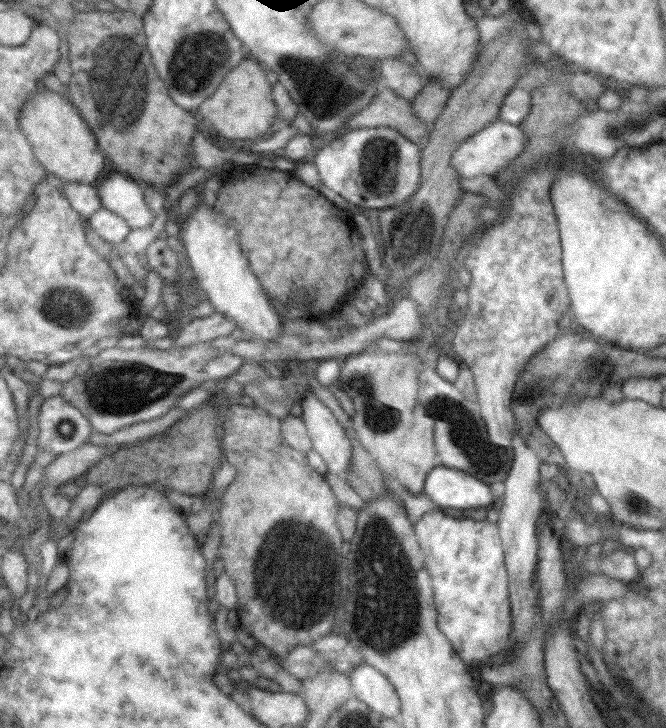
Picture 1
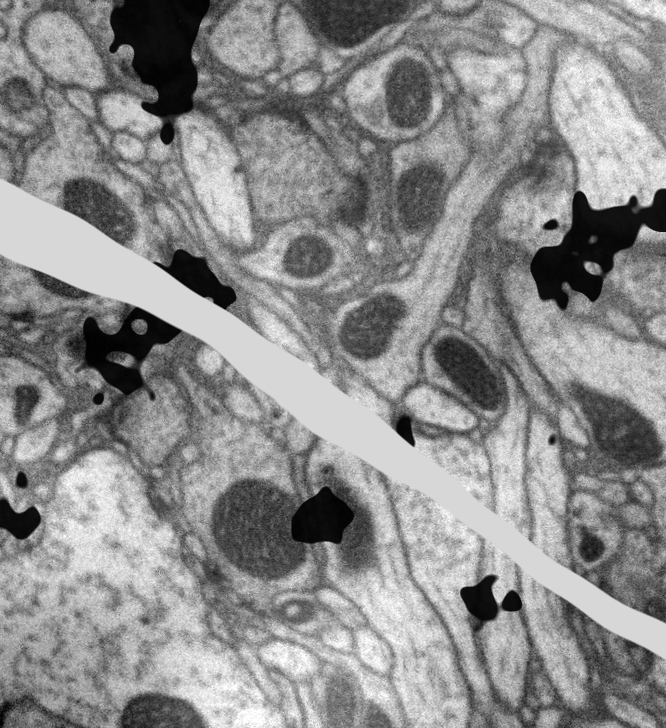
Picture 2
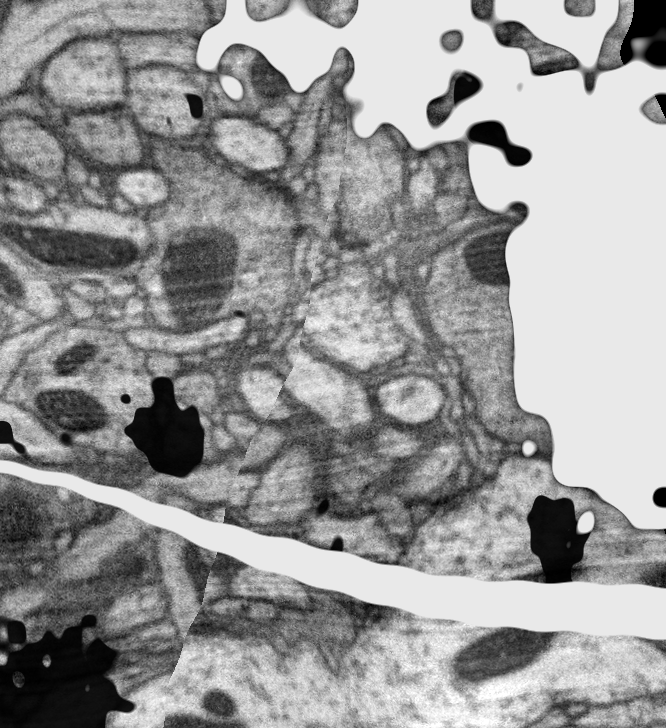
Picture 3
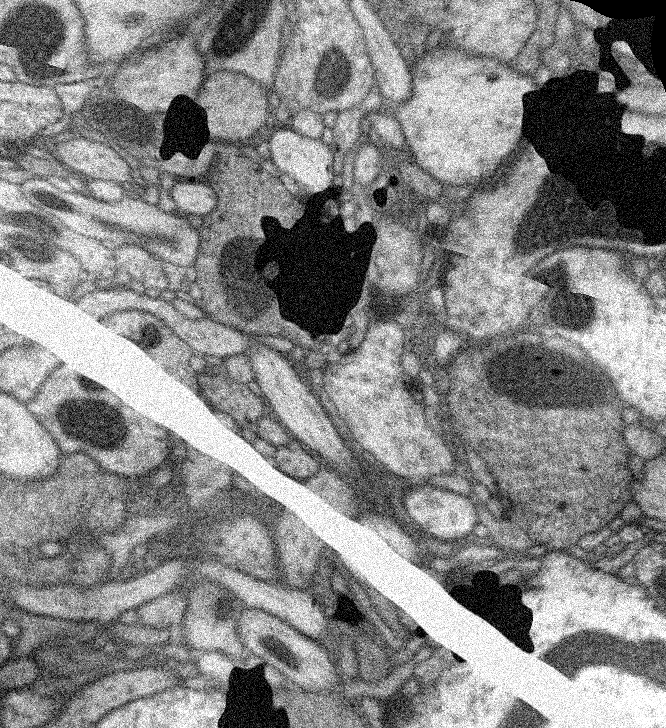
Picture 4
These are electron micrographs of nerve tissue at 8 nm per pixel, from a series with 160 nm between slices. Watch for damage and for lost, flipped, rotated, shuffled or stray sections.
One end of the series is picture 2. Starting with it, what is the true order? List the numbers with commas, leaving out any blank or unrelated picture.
2, 1, 4, 3

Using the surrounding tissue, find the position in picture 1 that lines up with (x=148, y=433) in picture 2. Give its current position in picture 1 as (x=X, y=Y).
(x=184, y=461)

